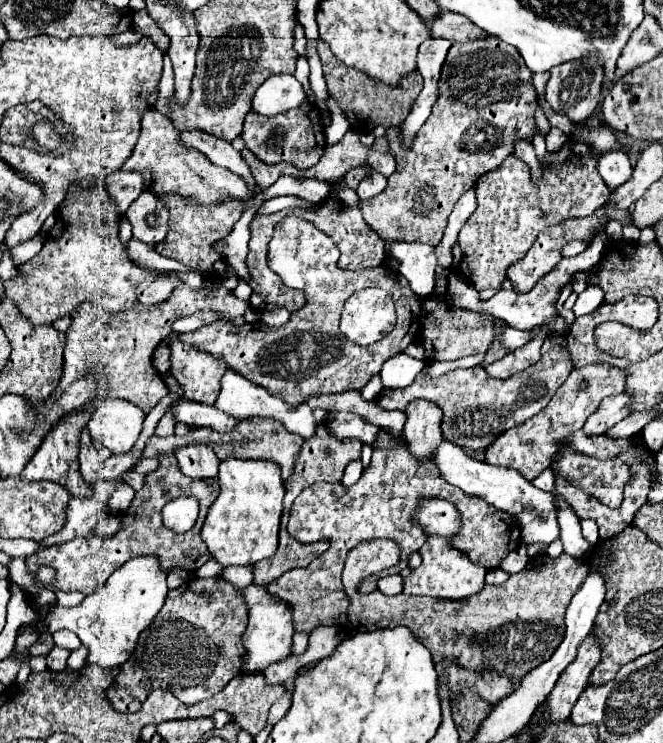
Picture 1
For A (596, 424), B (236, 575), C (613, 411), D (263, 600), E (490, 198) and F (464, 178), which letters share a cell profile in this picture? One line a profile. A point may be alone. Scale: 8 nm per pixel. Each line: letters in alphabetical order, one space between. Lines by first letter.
A C
B
D
E
F

